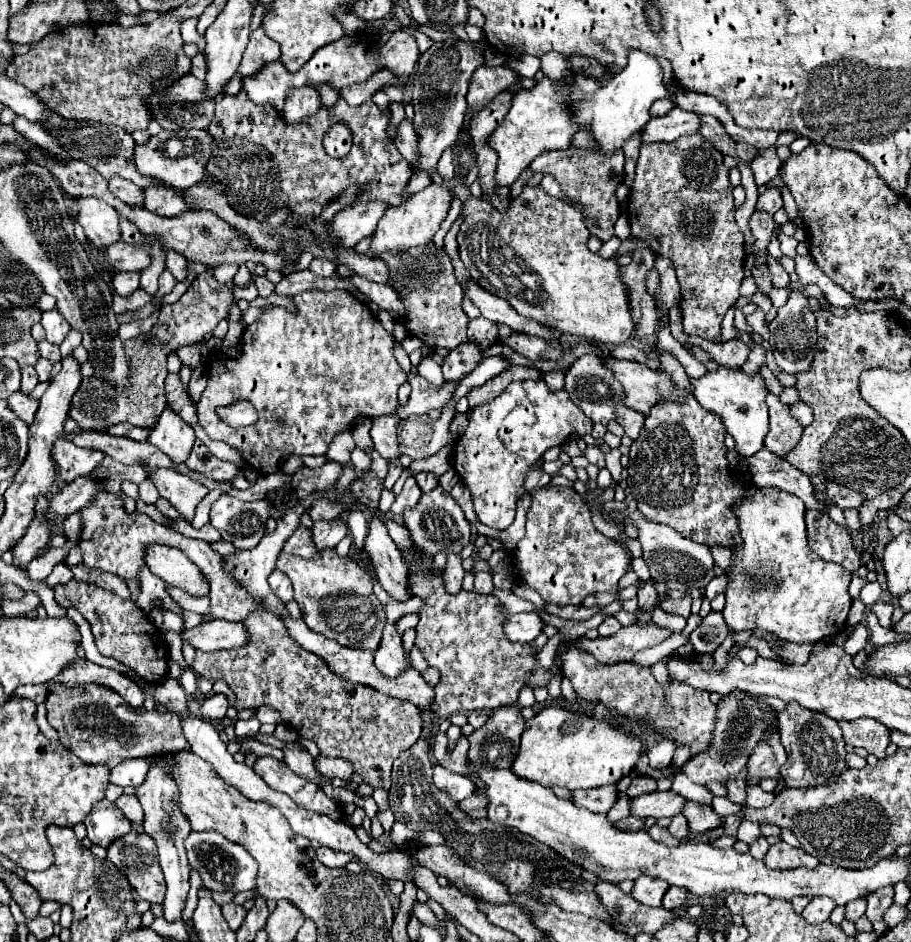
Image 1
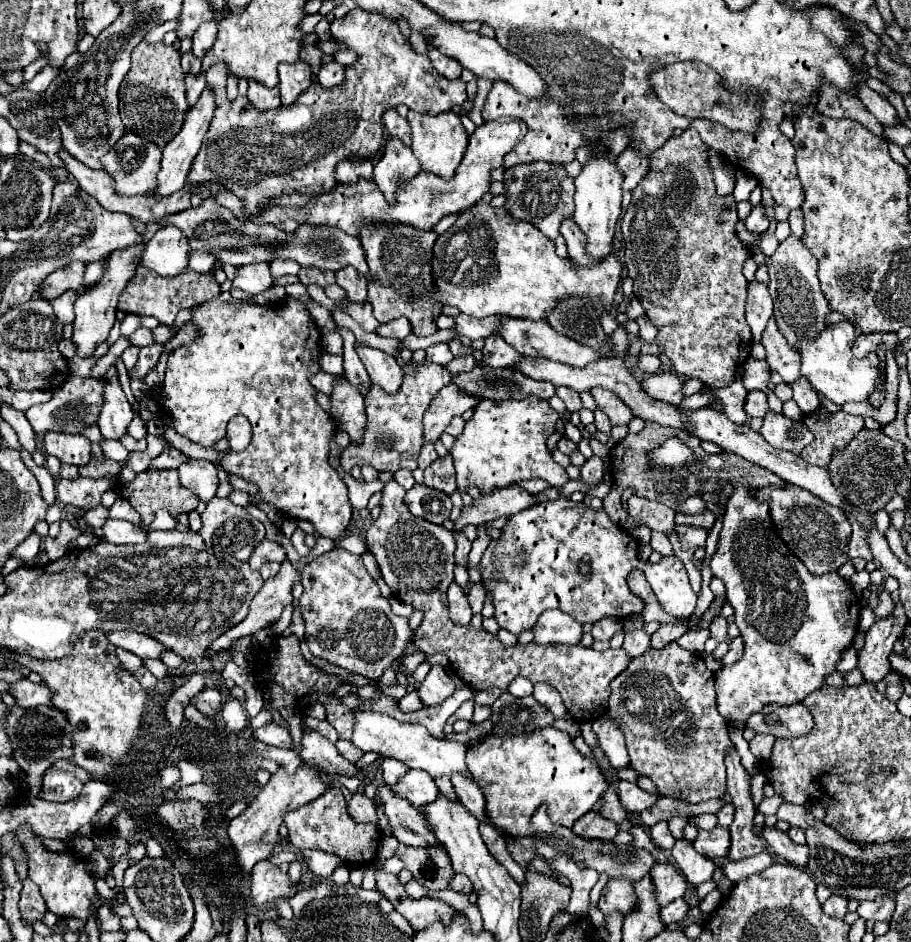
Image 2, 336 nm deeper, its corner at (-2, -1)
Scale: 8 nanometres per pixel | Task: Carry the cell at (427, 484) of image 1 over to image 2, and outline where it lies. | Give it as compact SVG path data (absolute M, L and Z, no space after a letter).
M450 455L440 457L428 469L424 469L424 485L452 495L456 491L456 477L454 475L456 473L452 467L452 457Z

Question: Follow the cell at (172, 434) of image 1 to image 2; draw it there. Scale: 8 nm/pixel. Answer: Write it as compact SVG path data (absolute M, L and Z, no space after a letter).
M190 459L188 463L180 465L180 483L190 489L200 501L208 503L216 497L218 489L218 471L210 461L196 461Z

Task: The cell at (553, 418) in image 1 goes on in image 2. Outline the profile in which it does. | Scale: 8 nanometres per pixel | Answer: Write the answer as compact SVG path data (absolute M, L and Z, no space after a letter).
M530 397L502 403L482 399L450 449L458 491L464 493L468 485L476 485L480 491L492 491L534 477L542 477L552 487L564 485L568 481L568 473L564 467L554 463L546 445L548 437L556 431L556 421L558 413L542 399Z

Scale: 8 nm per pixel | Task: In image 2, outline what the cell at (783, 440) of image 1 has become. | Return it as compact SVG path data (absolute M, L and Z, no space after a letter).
M768 411L768 417L764 417L764 425L760 433L772 447L792 451L796 455L800 455L800 451L814 441L814 435L808 431L808 427L802 421L792 421L772 411Z

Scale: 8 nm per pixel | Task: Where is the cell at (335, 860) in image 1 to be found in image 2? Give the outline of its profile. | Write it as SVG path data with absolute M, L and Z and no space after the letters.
M304 849L302 851L304 855L304 861L308 865L308 869L320 877L320 879L328 879L332 875L332 871L342 865L342 859L332 855L332 853L326 853L326 851L318 851L318 849Z

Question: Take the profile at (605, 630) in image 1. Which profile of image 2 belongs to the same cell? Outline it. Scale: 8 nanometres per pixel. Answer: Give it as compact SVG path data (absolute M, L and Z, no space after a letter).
M602 619L602 621L594 623L592 637L594 637L596 641L610 641L612 635L614 635L616 631L620 631L620 629L624 629L624 625L622 625L620 619Z

